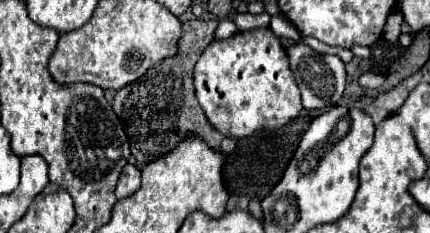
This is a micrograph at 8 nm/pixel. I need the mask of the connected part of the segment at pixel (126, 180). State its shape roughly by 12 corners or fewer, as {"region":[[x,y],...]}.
{"region":[[126,164],[116,198],[128,198],[140,188],[140,170]]}

